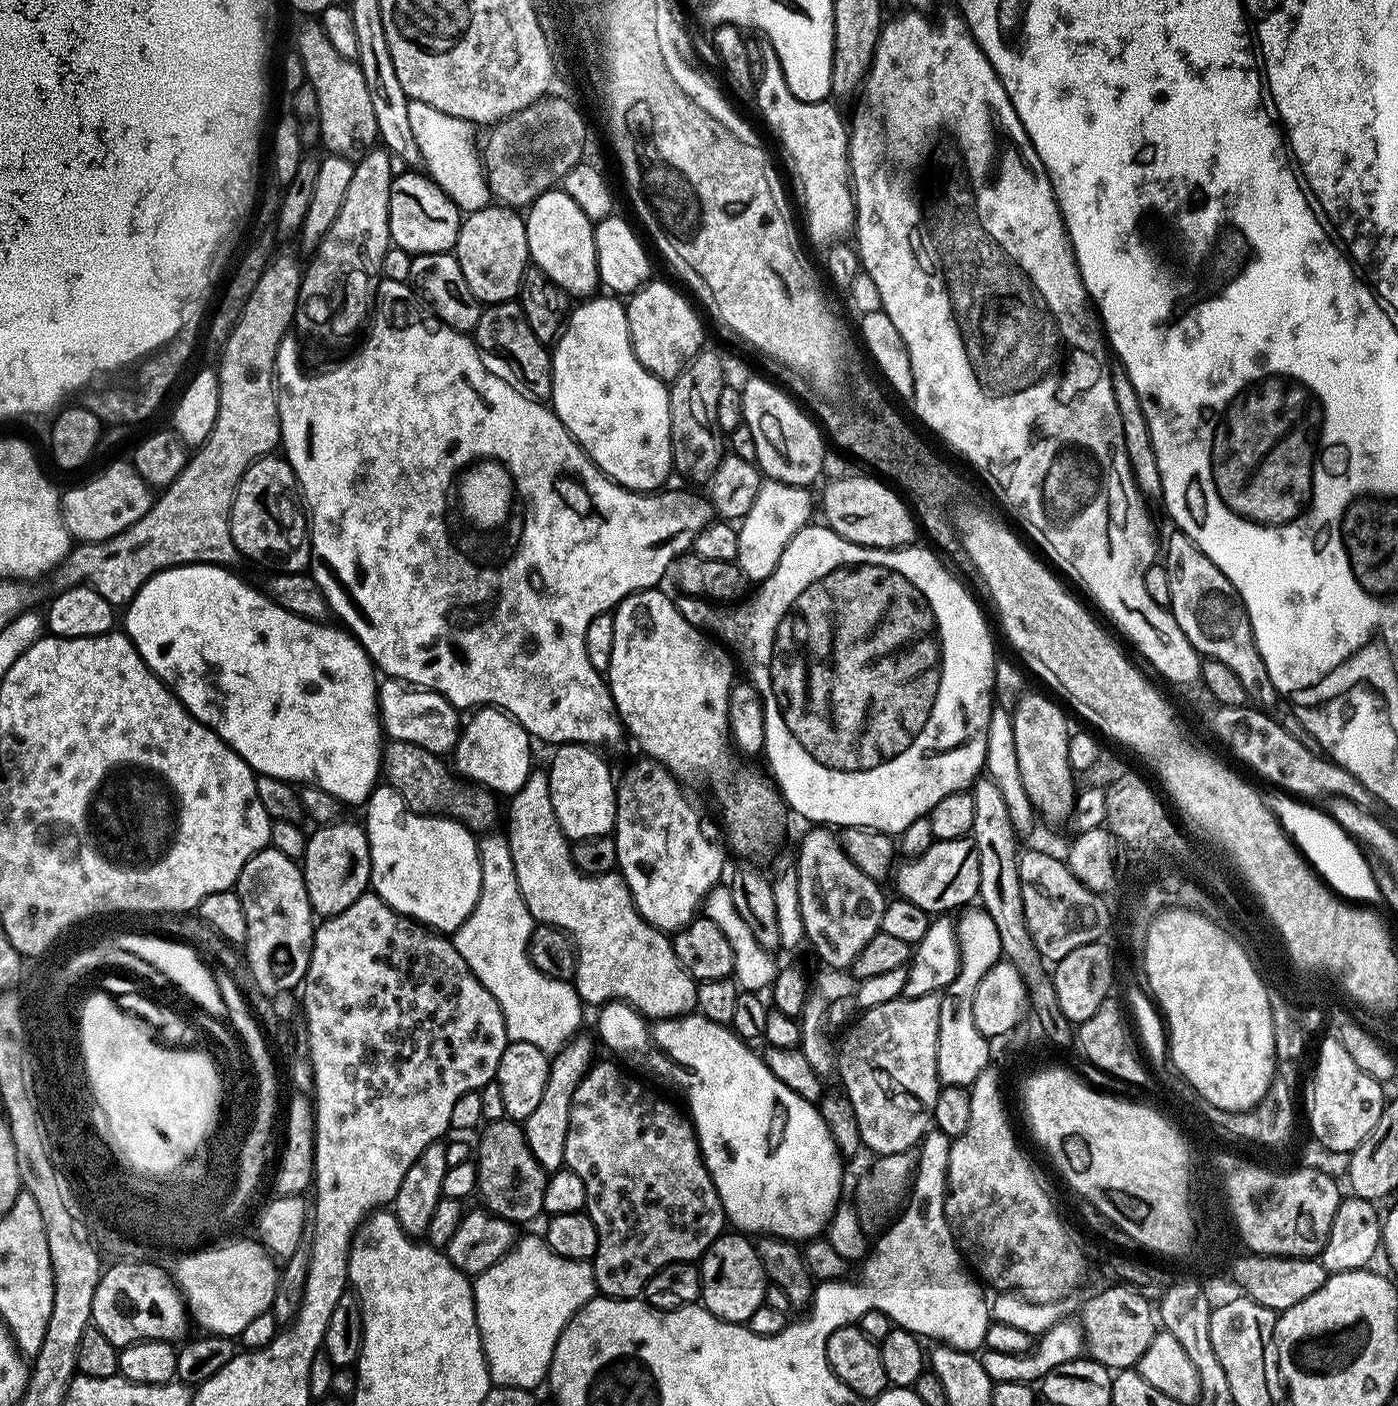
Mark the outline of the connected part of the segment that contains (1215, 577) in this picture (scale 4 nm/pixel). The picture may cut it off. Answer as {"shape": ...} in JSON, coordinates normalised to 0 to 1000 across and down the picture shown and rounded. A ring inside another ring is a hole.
{"shape":[[[838,377],[835,381],[834,403],[837,411],[837,435],[843,442],[845,451],[848,451],[848,454],[856,460],[859,467],[869,468],[871,471],[880,474],[880,477],[883,477],[883,479],[888,482],[888,488],[891,488],[891,494],[896,501],[907,502],[904,501],[913,500],[913,489],[908,485],[908,479],[906,479],[906,474],[900,465],[896,453],[894,440],[880,411],[877,411],[877,408],[874,408],[874,405],[871,405],[871,403],[868,403],[868,400],[866,400],[863,394],[860,394],[858,389],[848,378],[843,377]]]}

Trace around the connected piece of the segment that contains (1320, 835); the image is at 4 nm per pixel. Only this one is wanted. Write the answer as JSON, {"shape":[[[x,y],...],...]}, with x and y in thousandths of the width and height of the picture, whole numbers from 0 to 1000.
{"shape":[[[916,561],[908,562],[910,563],[906,563],[904,566],[908,576],[912,579],[918,592],[923,595],[948,629],[956,637],[965,641],[984,644],[987,639],[987,633],[984,624],[981,624],[981,619],[977,612],[978,608],[972,600],[946,576],[944,578],[938,573],[933,573],[935,572],[933,570],[924,567]]]}

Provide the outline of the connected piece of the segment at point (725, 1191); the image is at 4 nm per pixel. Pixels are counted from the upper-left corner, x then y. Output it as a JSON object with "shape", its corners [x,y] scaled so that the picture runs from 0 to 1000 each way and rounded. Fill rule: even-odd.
{"shape":[[[436,713],[431,715],[431,716],[428,718],[428,720],[429,720],[429,723],[428,723],[426,725],[427,735],[426,734],[426,736],[428,738],[428,740],[428,740],[428,736],[429,736],[430,741],[432,742],[433,744],[435,745],[436,748],[441,748],[441,750],[443,750],[444,752],[446,753],[447,755],[450,757],[450,758],[448,757],[450,760],[456,760],[456,761],[455,760],[452,760],[452,761],[454,761],[456,763],[457,763],[459,766],[467,765],[467,767],[469,767],[471,770],[476,771],[476,772],[478,774],[484,774],[484,775],[486,776],[488,779],[489,779],[489,782],[491,784],[492,784],[492,788],[491,787],[491,793],[494,796],[495,802],[497,802],[498,804],[498,812],[501,815],[501,822],[504,825],[504,828],[506,831],[506,834],[508,835],[508,838],[511,841],[511,844],[512,844],[512,849],[514,849],[514,852],[515,853],[515,854],[516,855],[516,858],[518,858],[518,863],[519,863],[520,870],[523,871],[523,873],[524,873],[524,871],[525,873],[526,873],[524,874],[529,875],[530,877],[532,877],[532,878],[539,878],[538,876],[544,876],[541,878],[543,878],[544,880],[557,879],[558,880],[559,882],[566,882],[567,883],[577,883],[582,881],[586,880],[587,877],[589,877],[590,874],[592,874],[593,871],[593,868],[595,866],[597,861],[598,861],[599,858],[599,854],[601,853],[599,853],[601,851],[601,839],[602,839],[604,836],[604,831],[602,829],[601,829],[601,826],[602,826],[602,821],[599,820],[599,817],[597,814],[597,812],[595,812],[594,809],[592,807],[591,804],[587,804],[586,804],[587,806],[585,806],[584,808],[582,809],[582,811],[580,811],[580,809],[578,809],[578,807],[579,807],[581,805],[581,795],[582,797],[582,783],[575,782],[572,780],[569,779],[569,777],[566,777],[566,775],[564,775],[560,771],[560,770],[559,770],[557,767],[554,767],[554,764],[546,757],[546,750],[544,750],[543,748],[537,748],[537,747],[535,746],[537,745],[536,745],[536,743],[533,742],[533,740],[530,740],[529,738],[527,737],[526,735],[524,733],[523,730],[519,730],[517,728],[514,728],[514,727],[508,727],[507,725],[505,725],[505,723],[500,721],[493,721],[491,723],[487,723],[483,725],[471,725],[471,726],[469,726],[469,728],[467,728],[467,726],[464,725],[464,723],[460,723],[459,720],[456,720],[455,718],[451,717],[450,714],[448,714],[446,713]]]}

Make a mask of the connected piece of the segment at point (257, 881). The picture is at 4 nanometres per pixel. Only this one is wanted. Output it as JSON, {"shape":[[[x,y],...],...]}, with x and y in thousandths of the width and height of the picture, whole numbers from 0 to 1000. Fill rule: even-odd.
{"shape":[[[190,602],[173,616],[167,634],[173,642],[176,654],[175,683],[184,704],[192,710],[210,705],[220,689],[225,662],[225,649],[220,643],[215,615],[197,603]]]}

